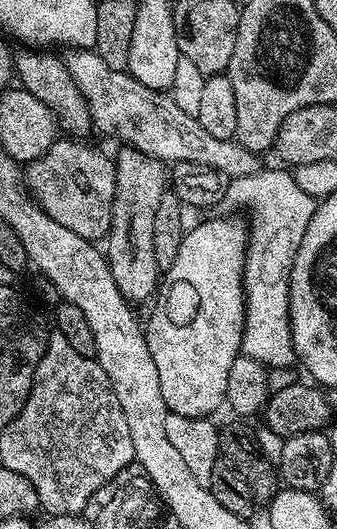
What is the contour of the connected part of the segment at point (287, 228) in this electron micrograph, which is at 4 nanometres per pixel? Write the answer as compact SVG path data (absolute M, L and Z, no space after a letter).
M259 169L253 175L230 179L226 185L225 206L243 207L248 214L250 242L246 244L244 293L246 316L241 354L260 361L267 369L295 366L290 324L290 270L296 261L304 229L312 221L316 200L296 185L293 174Z

